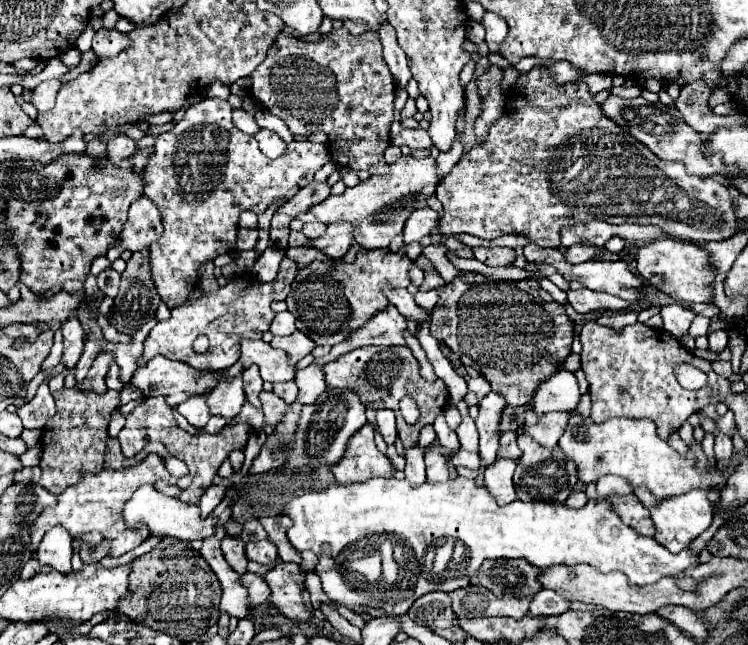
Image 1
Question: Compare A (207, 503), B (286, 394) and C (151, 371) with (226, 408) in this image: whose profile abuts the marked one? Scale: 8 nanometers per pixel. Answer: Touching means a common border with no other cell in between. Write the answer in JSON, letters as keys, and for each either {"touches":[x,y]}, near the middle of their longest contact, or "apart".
{"A":"apart","B":"apart","C":{"touches":[217,384]}}

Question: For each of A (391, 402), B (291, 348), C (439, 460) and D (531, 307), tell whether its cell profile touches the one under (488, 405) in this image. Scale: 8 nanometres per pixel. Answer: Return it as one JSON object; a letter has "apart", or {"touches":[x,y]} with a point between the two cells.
{"A":"apart","B":"apart","C":"apart","D":{"touches":[500,395]}}

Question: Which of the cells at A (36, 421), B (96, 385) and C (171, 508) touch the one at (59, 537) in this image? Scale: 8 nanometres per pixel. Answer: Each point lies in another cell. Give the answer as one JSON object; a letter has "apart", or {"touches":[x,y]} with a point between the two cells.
{"A":"apart","B":"apart","C":"apart"}

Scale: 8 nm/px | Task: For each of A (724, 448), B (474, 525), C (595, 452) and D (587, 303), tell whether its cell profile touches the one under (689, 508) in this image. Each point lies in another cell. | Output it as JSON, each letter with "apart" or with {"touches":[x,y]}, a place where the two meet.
{"A":"apart","B":{"touches":[667,548]},"C":{"touches":[686,491]},"D":"apart"}

